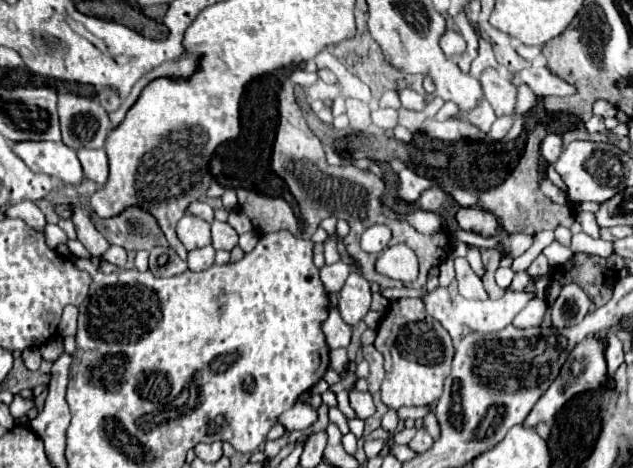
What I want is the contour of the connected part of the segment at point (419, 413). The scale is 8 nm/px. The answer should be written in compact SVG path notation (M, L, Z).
M403 407L403 409L397 411L397 415L399 415L401 421L405 421L407 417L411 417L411 419L423 419L429 411L431 411L431 407Z

